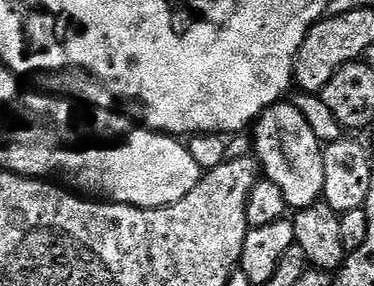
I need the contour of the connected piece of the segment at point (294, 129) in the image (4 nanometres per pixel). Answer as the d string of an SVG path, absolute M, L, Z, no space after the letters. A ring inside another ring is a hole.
M290 101L271 106L253 124L254 150L261 170L282 190L291 210L310 208L323 198L325 159L323 144L316 137L302 111Z

